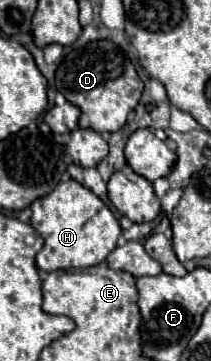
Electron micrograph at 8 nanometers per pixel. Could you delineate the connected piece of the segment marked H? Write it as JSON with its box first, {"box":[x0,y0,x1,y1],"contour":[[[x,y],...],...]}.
{"box":[31,180,121,272],"contour":[[[75,180],[59,182],[51,194],[31,204],[31,212],[31,226],[45,240],[43,248],[37,252],[35,262],[37,268],[45,272],[101,264],[117,246],[121,236],[121,226],[115,214],[89,188]]]}

